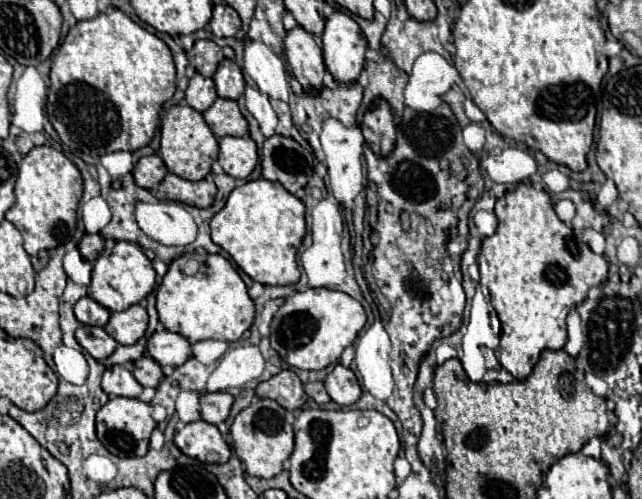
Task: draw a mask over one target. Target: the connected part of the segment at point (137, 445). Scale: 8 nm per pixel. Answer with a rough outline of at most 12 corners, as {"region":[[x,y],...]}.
{"region":[[112,396],[96,434],[114,456],[144,456],[152,406]]}

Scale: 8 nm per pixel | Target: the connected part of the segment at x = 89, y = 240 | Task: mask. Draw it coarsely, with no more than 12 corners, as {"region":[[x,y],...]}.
{"region":[[86,234],[78,250],[86,260],[94,262],[104,250],[100,234]]}

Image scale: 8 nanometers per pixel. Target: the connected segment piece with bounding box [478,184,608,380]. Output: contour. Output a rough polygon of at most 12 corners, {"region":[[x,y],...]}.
{"region":[[518,184],[496,202],[480,280],[496,356],[526,380],[608,262]]}

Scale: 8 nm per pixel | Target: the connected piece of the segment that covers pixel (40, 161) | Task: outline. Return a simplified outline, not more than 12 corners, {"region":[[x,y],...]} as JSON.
{"region":[[52,146],[18,166],[6,212],[34,256],[72,240],[78,168]]}

